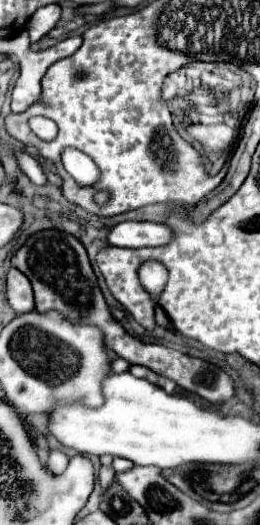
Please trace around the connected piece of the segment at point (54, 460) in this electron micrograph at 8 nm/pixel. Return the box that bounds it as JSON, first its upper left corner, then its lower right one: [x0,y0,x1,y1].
[46,452,68,476]

